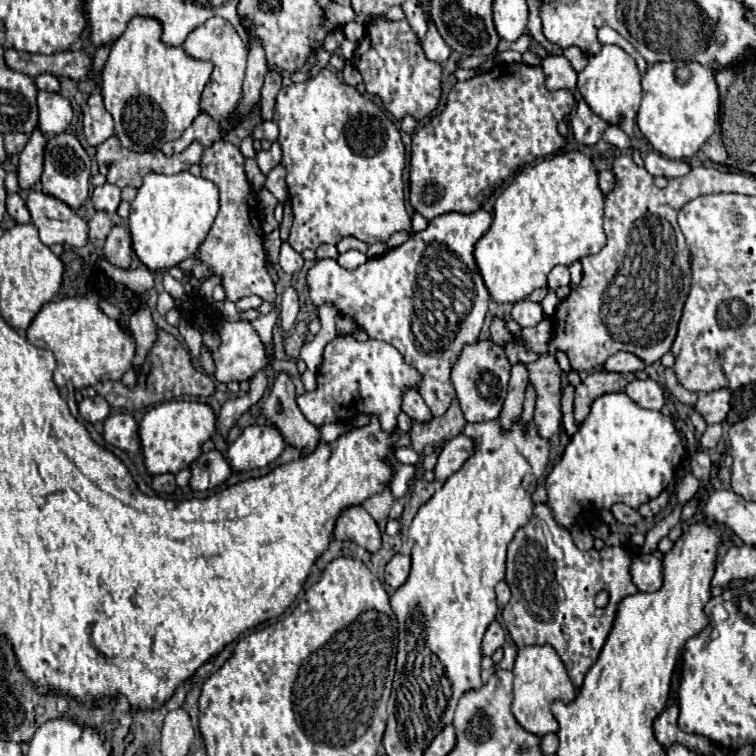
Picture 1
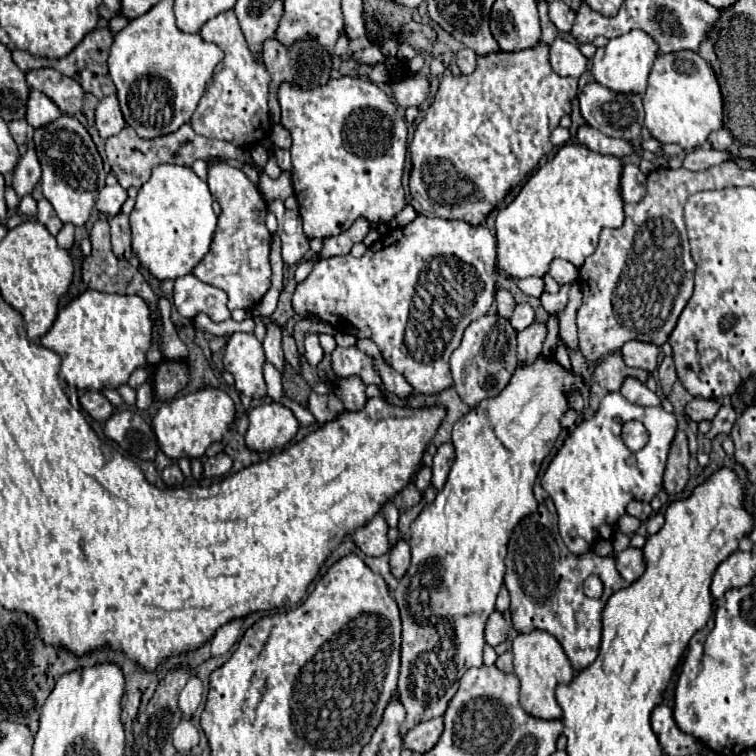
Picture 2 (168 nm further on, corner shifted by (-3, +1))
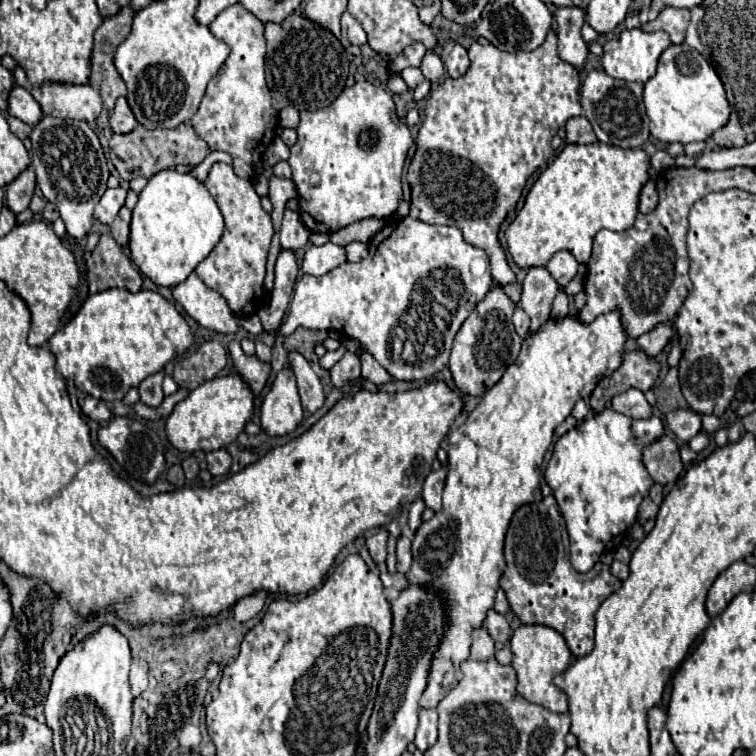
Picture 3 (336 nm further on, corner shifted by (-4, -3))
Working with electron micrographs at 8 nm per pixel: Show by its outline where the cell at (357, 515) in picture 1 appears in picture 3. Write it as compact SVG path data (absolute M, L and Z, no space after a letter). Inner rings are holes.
M378 528L378 530L374 530L368 536L366 546L368 546L368 552L370 552L370 556L372 556L372 560L376 564L386 562L386 544L388 544L388 532L386 532L386 528Z

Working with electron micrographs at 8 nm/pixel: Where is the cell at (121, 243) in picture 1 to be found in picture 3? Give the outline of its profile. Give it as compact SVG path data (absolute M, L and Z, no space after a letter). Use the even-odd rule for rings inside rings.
M122 206L120 212L118 212L118 216L114 218L114 222L110 224L112 236L114 236L114 240L120 246L126 246L128 244L128 236L130 236L130 214L132 214L132 210L128 210L126 206Z

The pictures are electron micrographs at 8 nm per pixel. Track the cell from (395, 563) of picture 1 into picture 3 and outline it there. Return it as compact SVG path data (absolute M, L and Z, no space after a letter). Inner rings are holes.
M400 536L396 544L396 556L398 556L398 572L406 574L412 564L412 552L410 552L410 538Z

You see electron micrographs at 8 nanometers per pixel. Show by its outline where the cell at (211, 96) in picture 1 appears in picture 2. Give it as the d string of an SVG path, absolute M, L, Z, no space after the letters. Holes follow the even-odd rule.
M229 10L225 14L211 18L209 22L205 22L199 34L205 42L217 44L225 52L225 58L215 68L215 74L211 80L213 88L209 86L205 96L199 100L199 106L197 106L199 116L195 116L191 122L193 130L201 136L215 136L215 130L219 130L219 134L223 132L225 140L233 142L235 146L241 146L241 144L251 146L261 142L263 136L269 136L269 130L271 130L269 108L267 108L269 76L263 64L251 58L245 36L239 28L239 22L235 20L235 12Z

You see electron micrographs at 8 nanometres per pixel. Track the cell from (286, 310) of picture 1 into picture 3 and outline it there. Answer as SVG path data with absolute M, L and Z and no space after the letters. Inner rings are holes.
M290 352L288 364L292 364L292 368L296 372L298 392L300 392L304 408L310 414L314 414L324 404L324 390L322 390L322 384L318 380L318 376L314 374L314 370L306 362L306 358L302 354L298 354L298 352Z

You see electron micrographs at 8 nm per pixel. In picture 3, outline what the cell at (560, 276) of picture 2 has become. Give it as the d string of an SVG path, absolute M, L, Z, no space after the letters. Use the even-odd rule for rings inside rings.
M560 250L560 252L556 252L556 254L550 258L550 262L548 262L546 268L550 270L552 278L554 278L560 286L566 286L566 284L576 276L578 262L576 262L576 258L574 258L568 250Z

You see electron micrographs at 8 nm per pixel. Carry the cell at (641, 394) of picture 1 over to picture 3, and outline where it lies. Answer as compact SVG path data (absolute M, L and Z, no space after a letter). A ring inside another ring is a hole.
M630 388L622 392L620 396L612 398L612 408L630 418L650 418L652 416L652 408L648 406L644 394L636 388Z

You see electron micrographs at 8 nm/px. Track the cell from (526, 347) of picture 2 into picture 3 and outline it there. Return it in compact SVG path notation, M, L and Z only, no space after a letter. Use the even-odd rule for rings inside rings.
M534 266L528 270L522 286L524 286L524 290L520 296L520 308L532 320L530 332L536 332L536 328L540 328L540 324L544 324L544 320L548 320L548 316L550 316L552 300L558 292L558 284L550 276L548 268Z

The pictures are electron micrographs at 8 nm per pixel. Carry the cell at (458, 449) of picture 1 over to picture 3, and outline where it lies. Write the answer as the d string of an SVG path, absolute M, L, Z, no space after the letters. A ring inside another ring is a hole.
M442 466L436 472L430 472L426 482L424 482L424 492L422 500L426 508L432 508L434 512L440 512L442 508L442 490L444 490L444 480L446 480L446 468Z

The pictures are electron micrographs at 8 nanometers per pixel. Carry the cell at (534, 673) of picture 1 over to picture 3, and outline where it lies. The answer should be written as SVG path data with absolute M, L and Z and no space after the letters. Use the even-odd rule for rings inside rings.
M520 624L510 638L510 648L512 648L512 666L518 674L518 688L516 688L518 694L524 696L528 702L540 704L552 712L568 712L566 694L552 682L554 676L560 674L560 668L564 668L564 664L572 660L564 636L550 626Z

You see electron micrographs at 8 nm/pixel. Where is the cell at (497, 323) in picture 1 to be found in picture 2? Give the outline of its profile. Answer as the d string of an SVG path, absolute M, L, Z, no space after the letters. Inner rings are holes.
M497 290L495 302L497 302L497 314L509 320L511 314L513 314L513 308L515 308L515 300L513 300L513 296L511 296L507 290Z

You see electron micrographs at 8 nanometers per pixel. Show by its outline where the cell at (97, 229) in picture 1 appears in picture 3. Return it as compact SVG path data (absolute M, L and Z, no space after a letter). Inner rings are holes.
M102 234L98 246L92 250L92 266L88 268L90 294L108 288L128 288L132 292L142 288L140 274L132 268L130 258L108 234Z

